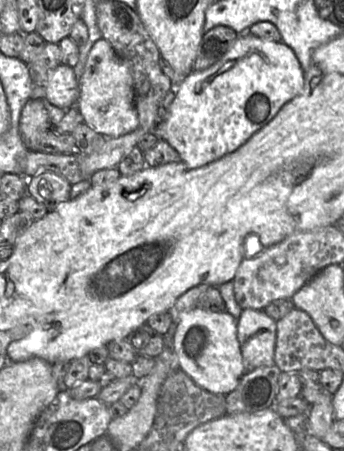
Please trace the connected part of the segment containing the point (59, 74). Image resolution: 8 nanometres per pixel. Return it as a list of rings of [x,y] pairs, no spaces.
[[[61,63],[48,76],[45,83],[46,99],[54,106],[67,110],[77,106],[79,82],[74,69]]]

